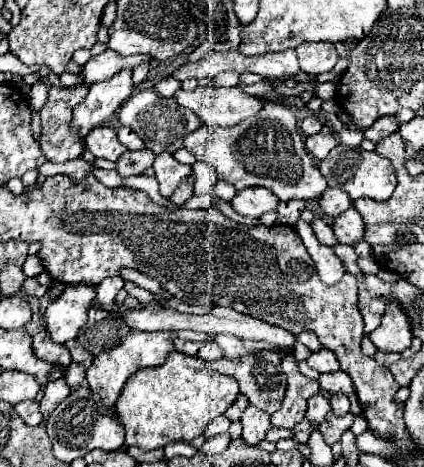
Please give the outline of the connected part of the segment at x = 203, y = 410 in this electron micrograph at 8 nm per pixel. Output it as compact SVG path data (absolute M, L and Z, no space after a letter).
M170 352L166 364L142 368L128 378L116 400L116 414L126 428L126 446L154 450L176 440L192 442L196 436L204 434L204 428L216 416L224 414L234 404L236 396L238 382L234 382L234 378L220 374L198 358Z

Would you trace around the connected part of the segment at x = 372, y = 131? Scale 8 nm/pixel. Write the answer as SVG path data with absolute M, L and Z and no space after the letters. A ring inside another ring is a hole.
M394 114L382 116L382 118L378 118L378 120L364 132L364 136L366 136L368 140L372 140L372 142L378 142L378 140L390 136L392 132L396 132L398 126L400 126L400 122L398 122L398 118L396 118Z

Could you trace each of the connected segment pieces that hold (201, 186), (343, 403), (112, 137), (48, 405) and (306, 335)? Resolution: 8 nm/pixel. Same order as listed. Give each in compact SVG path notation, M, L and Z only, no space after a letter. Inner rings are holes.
M196 162L192 166L192 172L196 174L196 182L194 182L194 194L200 196L200 194L208 194L214 190L214 184L216 184L216 172L212 166L206 166L204 162Z
M332 394L330 404L332 404L334 414L338 414L338 416L350 412L350 402L348 402L348 396L346 394Z
M98 126L90 130L86 136L86 146L96 158L104 158L112 162L116 162L128 150L124 144L120 144L116 130L108 126Z
M56 378L50 382L50 386L46 388L42 400L40 400L40 412L44 416L44 422L48 422L50 414L54 412L54 408L70 394L70 388L66 386L64 378Z
M302 332L302 334L298 334L298 336L296 336L296 340L298 340L298 342L302 342L304 346L308 346L312 352L316 352L316 350L322 346L322 344L320 344L320 340L318 340L312 332Z

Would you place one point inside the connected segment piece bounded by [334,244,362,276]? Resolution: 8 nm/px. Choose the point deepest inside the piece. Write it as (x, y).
(346, 253)

